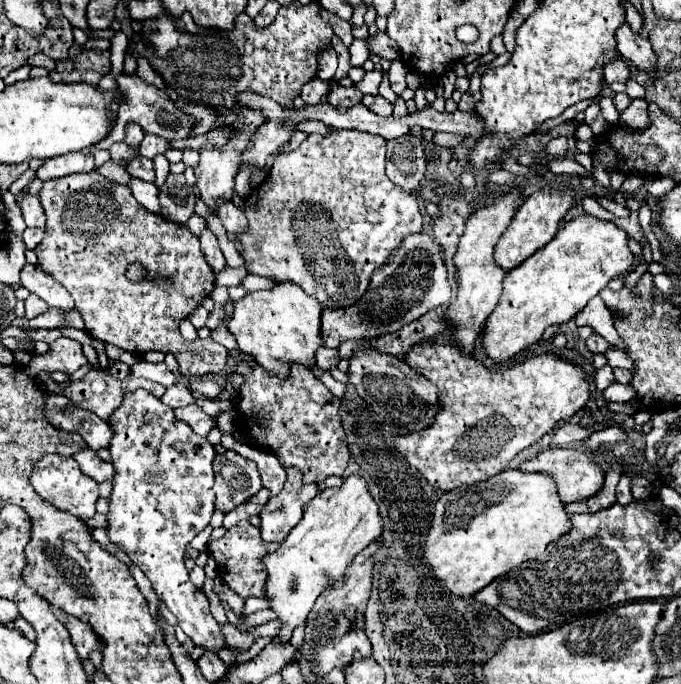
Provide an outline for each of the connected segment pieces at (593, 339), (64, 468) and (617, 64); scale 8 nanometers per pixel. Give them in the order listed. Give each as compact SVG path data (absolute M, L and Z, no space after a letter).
M594 333L586 340L586 346L593 354L603 354L609 349L610 344L601 335Z
M48 455L48 457L42 457L38 463L36 463L36 469L32 471L32 477L30 477L30 483L32 487L36 489L36 493L50 505L54 505L56 509L60 511L66 511L74 517L80 517L82 521L84 519L90 519L96 509L96 501L98 501L98 483L90 477L86 477L80 467L76 465L76 461L72 457L62 457L62 455Z
M616 59L616 61L612 61L612 65L604 67L604 81L606 83L614 83L614 81L626 83L628 79L630 79L630 69L624 59Z

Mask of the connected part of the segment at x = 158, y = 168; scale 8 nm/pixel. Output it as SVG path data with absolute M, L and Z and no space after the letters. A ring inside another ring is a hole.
M158 155L154 159L154 171L156 171L156 185L162 187L166 177L168 177L168 173L170 173L170 163L168 163L168 159L164 155Z

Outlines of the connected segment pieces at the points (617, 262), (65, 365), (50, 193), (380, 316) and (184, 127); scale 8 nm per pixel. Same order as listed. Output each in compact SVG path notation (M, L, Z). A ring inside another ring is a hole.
M580 215L572 221L568 221L556 233L556 237L544 249L540 249L540 253L534 253L528 261L524 261L524 265L518 265L516 269L512 269L508 273L508 277L504 279L504 293L500 297L500 303L492 311L492 315L488 317L486 327L484 327L482 343L484 343L486 355L494 363L500 363L500 361L514 357L528 345L540 341L546 327L562 325L562 323L568 323L570 319L574 319L574 315L578 311L582 311L586 307L586 303L608 285L610 279L624 275L634 265L634 261L636 261L636 257L628 247L626 231L616 227L612 221L596 219L592 215Z
M62 337L50 343L50 349L44 355L34 355L32 361L24 367L24 371L32 377L38 377L40 371L74 373L84 365L88 365L88 359L82 351L82 345L78 341Z
M96 171L44 181L40 203L46 213L46 235L34 251L44 273L60 281L76 301L76 309L82 313L86 321L86 333L90 337L112 343L120 349L128 349L134 355L142 355L146 351L172 353L178 361L178 371L184 377L224 371L228 351L220 343L211 337L186 341L178 331L180 321L186 319L214 289L214 271L204 259L198 237L190 233L186 225L160 219L160 215L146 211L132 197L128 187L108 181ZM130 263L142 263L148 271L148 277L170 277L172 289L160 289L156 283L128 283L124 273Z
M416 233L402 239L398 249L390 255L388 263L376 269L366 295L346 309L324 309L322 337L326 347L340 347L348 339L374 339L384 333L402 329L408 321L422 317L426 311L448 303L452 297L442 261L442 247L432 235Z
M126 73L116 77L116 83L118 83L118 87L124 89L124 97L128 97L128 101L124 101L124 105L120 105L116 125L111 129L107 135L108 137L94 145L89 151L90 154L97 150L106 150L112 143L124 141L124 129L130 123L140 125L142 131L146 131L146 133L152 133L152 135L158 135L158 137L164 137L164 139L170 139L170 141L172 139L190 139L192 137L192 129L194 129L194 125L198 121L192 115L182 113L180 109L176 109L164 89L148 85L138 75L126 75ZM170 113L174 113L174 115L170 115Z

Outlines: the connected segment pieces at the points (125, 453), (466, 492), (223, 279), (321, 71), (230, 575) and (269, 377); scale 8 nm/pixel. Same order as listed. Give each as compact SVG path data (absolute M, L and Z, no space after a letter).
M144 389L126 391L108 423L114 429L110 441L114 479L108 499L108 537L144 571L158 599L178 617L182 631L198 647L216 653L226 647L226 639L208 609L206 595L192 585L184 567L188 543L210 523L214 513L212 461L216 449Z
M506 469L488 481L480 481L476 485L456 487L446 491L436 501L434 525L428 541L422 545L422 557L428 567L434 569L436 577L446 583L446 587L458 597L472 597L496 577L516 569L524 561L534 561L536 555L544 553L546 545L560 539L570 531L570 517L564 511L564 503L558 497L558 489L554 479L540 471L528 473L520 469Z
M224 267L220 273L216 273L216 285L224 285L224 287L240 285L246 275L248 275L248 271L244 267L238 267L238 269Z
M324 47L320 53L318 53L318 79L324 79L324 81L330 81L336 73L336 51L332 47Z
M240 521L238 525L234 525L232 529L228 529L228 533L218 539L218 541L210 541L208 549L218 565L218 575L220 579L230 585L232 591L236 591L240 597L248 599L248 597L266 597L266 569L264 569L264 557L268 553L276 551L282 542L266 543L258 529L252 527L248 521Z
M238 361L234 367L234 373L242 375L246 383L242 385L234 405L240 413L240 433L242 437L248 437L248 441L260 449L274 451L280 465L286 467L298 467L304 473L304 481L308 483L320 483L330 475L344 475L344 469L350 459L350 451L346 445L346 433L342 429L342 421L338 415L340 399L332 397L332 393L324 387L324 383L314 375L308 373L308 369L292 369L292 377L288 381L280 381L276 373L264 373L256 361Z

